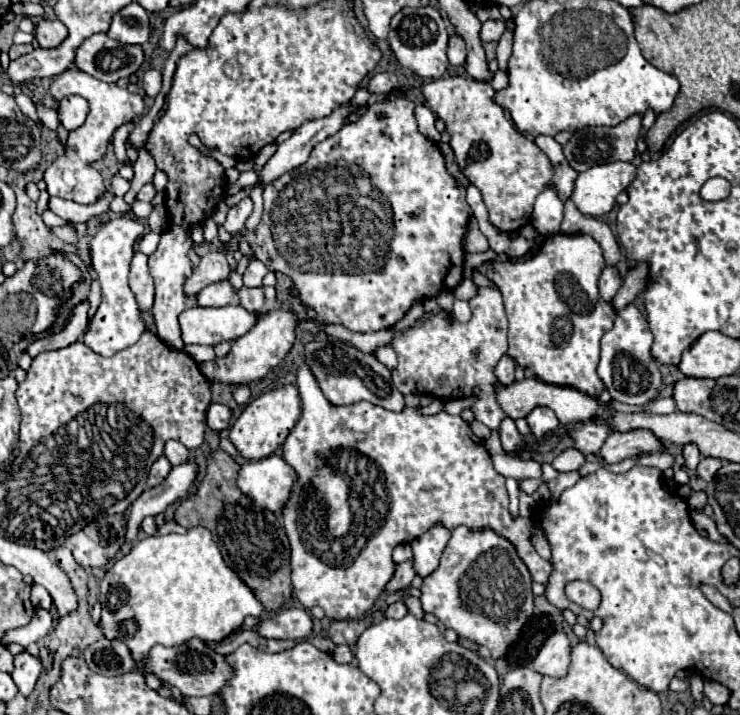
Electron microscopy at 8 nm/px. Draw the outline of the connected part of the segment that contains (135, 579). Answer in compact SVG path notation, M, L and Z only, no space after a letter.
M194 526L186 534L166 534L166 536L148 536L138 542L124 558L120 558L100 582L100 604L102 620L100 628L106 638L120 638L132 652L132 656L144 658L148 650L156 644L178 646L190 638L200 638L206 644L220 642L238 630L246 616L260 616L264 606L258 602L252 588L248 588L236 572L232 572L212 534L204 526Z

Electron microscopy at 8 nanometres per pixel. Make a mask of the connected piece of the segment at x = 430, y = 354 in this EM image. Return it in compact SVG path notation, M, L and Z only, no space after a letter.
M478 288L470 300L472 318L462 324L452 312L440 310L418 320L404 332L398 332L390 346L398 356L398 366L392 370L392 382L406 394L432 396L440 402L456 398L474 398L470 410L474 420L486 424L490 430L498 430L506 412L500 408L496 394L500 382L494 376L494 366L508 350L508 322L502 306L502 294L498 288Z

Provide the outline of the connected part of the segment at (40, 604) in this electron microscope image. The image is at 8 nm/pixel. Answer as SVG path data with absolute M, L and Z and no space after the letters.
M32 584L32 604L34 604L36 608L50 610L52 598L50 598L50 594L48 594L44 588L40 588L38 584Z

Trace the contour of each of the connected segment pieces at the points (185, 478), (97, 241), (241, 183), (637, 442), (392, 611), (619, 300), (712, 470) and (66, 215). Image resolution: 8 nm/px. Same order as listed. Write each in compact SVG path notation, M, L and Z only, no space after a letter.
M184 462L180 466L174 466L172 472L168 474L168 478L158 484L156 488L144 490L136 502L132 504L132 514L130 514L130 522L128 522L128 530L126 530L126 540L136 538L140 522L144 516L154 516L166 510L166 506L170 506L172 502L184 498L188 494L190 484L196 478L196 466L192 462Z
M120 214L104 222L100 232L92 238L92 246L90 246L92 266L98 272L98 282L102 286L102 302L92 318L90 330L84 334L84 344L102 356L112 356L132 346L134 342L138 342L140 334L146 328L134 292L130 290L128 284L130 262L136 252L136 244L140 242L142 236L144 236L144 224L132 214Z
M254 170L242 172L242 174L240 174L240 178L238 178L238 182L236 182L234 186L230 186L230 188L228 188L228 192L230 192L230 194L234 194L234 192L238 192L238 190L242 190L242 188L250 188L252 184L256 184L256 180L258 180L258 176L256 176L256 172L254 172Z
M630 430L630 432L612 432L604 442L604 448L596 452L604 464L618 464L624 458L634 458L648 452L662 450L662 442L648 430Z
M404 600L394 602L394 604L390 604L390 606L386 608L386 616L388 616L388 618L404 618L406 614L408 614L408 608L406 608Z
M638 262L636 266L628 268L626 270L626 276L624 276L624 282L618 290L618 294L614 296L614 306L616 308L624 308L626 304L630 304L636 294L644 288L644 276L648 274L648 262Z
M702 458L700 464L698 464L698 476L702 480L710 482L720 466L722 466L722 460L718 460L718 458Z
M106 193L96 203L87 206L64 200L60 197L51 197L48 202L48 208L67 222L84 223L88 218L96 214L107 212L113 197L111 193Z

